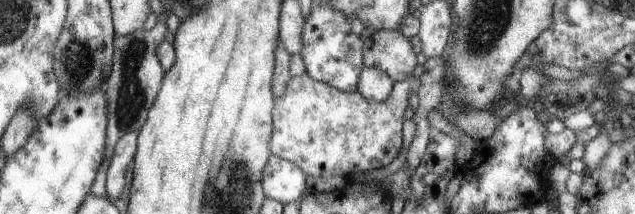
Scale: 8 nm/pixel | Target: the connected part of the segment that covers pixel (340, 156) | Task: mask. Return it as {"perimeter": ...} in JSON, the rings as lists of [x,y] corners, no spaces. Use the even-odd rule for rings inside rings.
{"perimeter":[[[305,72],[299,76],[292,76],[287,83],[287,88],[284,88],[284,95],[280,98],[274,98],[274,107],[271,111],[271,125],[274,126],[274,130],[271,132],[271,154],[278,156],[278,158],[293,163],[305,176],[311,177],[333,177],[339,176],[348,178],[349,175],[365,172],[374,169],[379,169],[388,165],[388,162],[398,154],[400,150],[400,142],[402,142],[402,122],[404,122],[404,110],[406,110],[406,98],[410,97],[418,91],[419,80],[417,77],[411,77],[405,81],[397,81],[394,84],[394,88],[391,90],[391,94],[382,100],[382,102],[374,102],[366,100],[357,91],[355,92],[341,92],[339,89],[333,88],[331,85],[324,84],[324,82],[314,81],[310,76],[307,76]]]}

